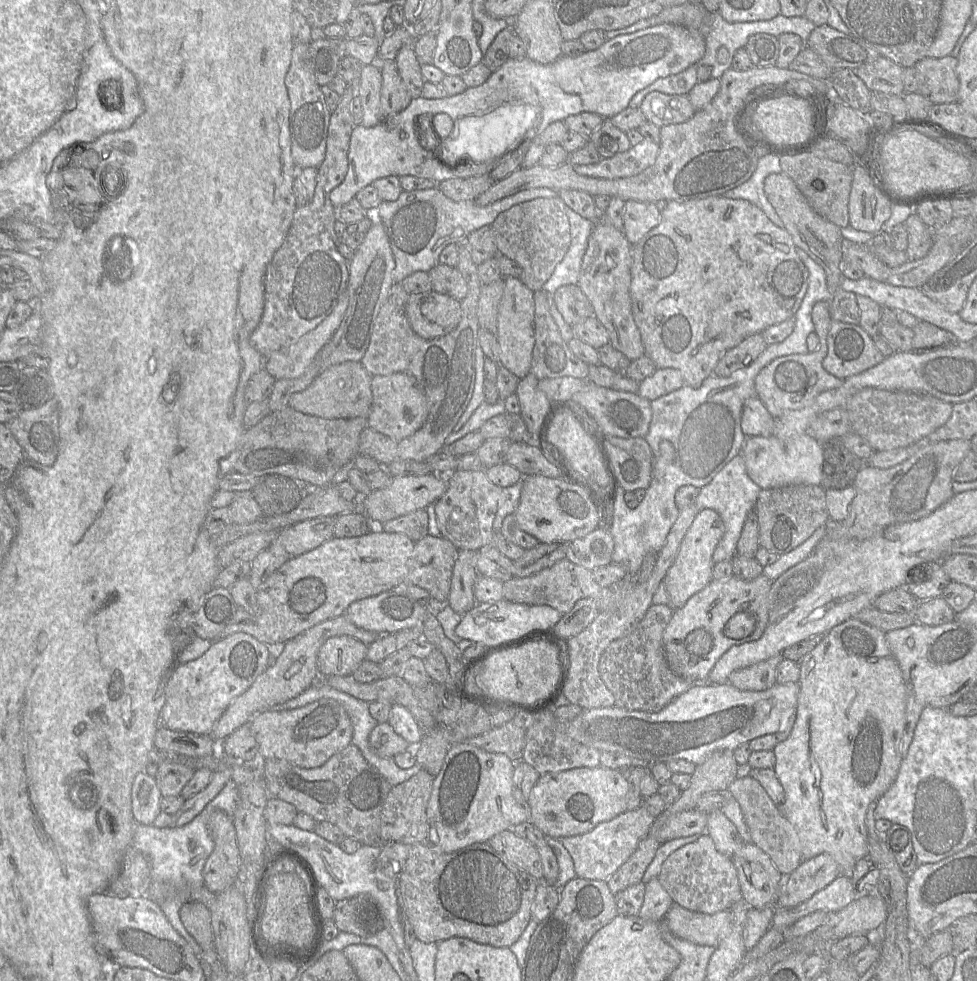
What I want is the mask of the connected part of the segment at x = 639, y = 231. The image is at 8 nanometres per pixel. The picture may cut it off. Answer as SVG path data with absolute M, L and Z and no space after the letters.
M625 201L623 232L630 244L637 244L661 220L661 212L656 203Z

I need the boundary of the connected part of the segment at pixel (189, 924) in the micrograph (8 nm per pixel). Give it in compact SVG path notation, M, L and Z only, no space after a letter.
M187 902L180 909L180 920L205 956L214 956L210 910L200 902Z

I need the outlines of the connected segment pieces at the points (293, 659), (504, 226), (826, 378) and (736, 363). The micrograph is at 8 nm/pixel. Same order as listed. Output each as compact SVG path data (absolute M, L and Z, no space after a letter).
M345 615L328 619L319 623L295 638L287 641L275 652L275 660L261 673L252 685L241 695L236 697L226 708L209 736L220 743L234 731L249 723L251 719L262 711L271 710L275 705L282 704L308 689L318 675L317 653L321 645L330 637L348 635L369 645L379 634L356 627Z
M559 196L535 198L501 212L491 224L498 254L507 256L522 267L519 279L533 292L543 288L570 247L567 208L568 205Z
M824 300L816 302L812 309L812 321L814 331L819 337L818 349L807 354L789 354L778 357L763 367L757 374L755 378L756 395L774 418L779 418L791 410L807 407L821 392L842 385L843 379L828 373L822 365L827 355L827 336L831 320L828 302Z
M761 333L746 337L720 357L713 374L719 377L727 377L733 372L749 366L767 346Z

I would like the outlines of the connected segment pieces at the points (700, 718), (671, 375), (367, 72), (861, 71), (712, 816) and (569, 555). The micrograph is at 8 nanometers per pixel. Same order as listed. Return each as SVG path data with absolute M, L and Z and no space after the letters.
M729 682L693 686L658 712L626 710L617 706L583 709L574 719L565 723L565 733L572 739L601 752L622 753L650 764L675 759L691 761L696 766L704 763L714 752L735 750L751 740L780 731L790 715L797 711L799 683L776 683L763 691L744 691Z
M657 368L652 375L639 383L637 393L641 397L653 401L682 386L684 386L684 379L678 369Z
M377 64L364 65L358 84L363 118L362 125L372 127L380 122L382 74Z
M880 56L875 61L853 69L870 91L903 96L903 67Z
M715 809L708 813L707 827L704 833L713 839L715 847L720 853L729 857L745 843L736 826L721 809Z
M597 527L582 538L566 542L566 559L590 571L612 563L614 539L609 528Z

